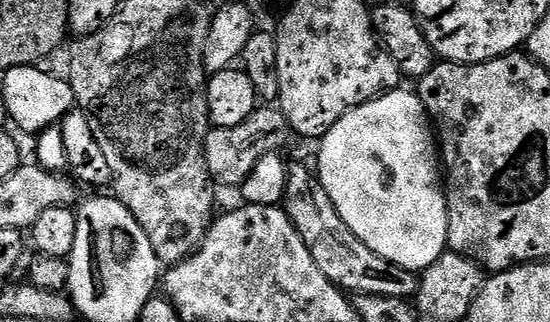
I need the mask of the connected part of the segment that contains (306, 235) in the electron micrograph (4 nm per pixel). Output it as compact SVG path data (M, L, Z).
M292 162L287 169L287 184L281 204L283 212L293 221L297 233L301 233L301 241L305 241L309 253L313 253L313 261L317 261L317 269L329 277L333 286L344 293L356 295L376 295L377 297L397 297L410 300L419 289L419 275L406 271L401 265L393 265L393 261L385 261L337 213L329 193L321 185L318 174L301 164Z

